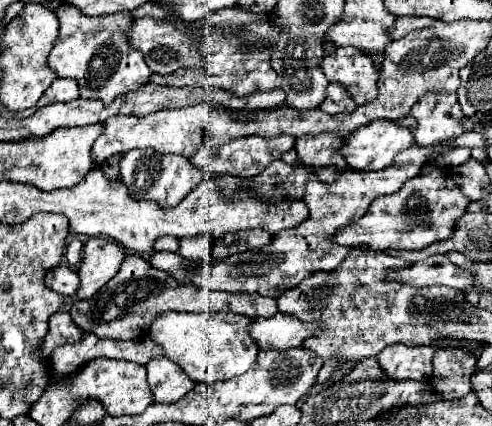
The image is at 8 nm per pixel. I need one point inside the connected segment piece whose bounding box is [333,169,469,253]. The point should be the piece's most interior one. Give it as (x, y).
(424, 211)

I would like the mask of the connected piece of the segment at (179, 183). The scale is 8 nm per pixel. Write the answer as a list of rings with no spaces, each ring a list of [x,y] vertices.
[[[133,149],[133,151],[123,153],[119,167],[121,167],[121,177],[123,177],[121,181],[125,183],[133,199],[157,201],[161,209],[177,207],[187,197],[187,193],[203,179],[203,171],[191,165],[189,159],[181,155],[161,155],[153,149]]]

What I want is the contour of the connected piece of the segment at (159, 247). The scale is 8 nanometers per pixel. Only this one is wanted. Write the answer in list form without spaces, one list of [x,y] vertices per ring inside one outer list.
[[[161,237],[161,241],[157,241],[157,245],[153,245],[155,251],[175,251],[179,249],[179,241],[175,237]]]

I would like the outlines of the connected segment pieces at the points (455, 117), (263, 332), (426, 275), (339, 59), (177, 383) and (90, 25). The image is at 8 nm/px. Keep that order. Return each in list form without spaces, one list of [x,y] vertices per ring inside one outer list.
[[[427,93],[423,101],[417,101],[417,105],[413,105],[411,115],[417,119],[417,127],[413,129],[417,145],[435,145],[445,141],[447,137],[457,137],[463,133],[461,117],[465,115],[461,113],[455,93]]]
[[[277,313],[269,319],[255,319],[249,333],[261,349],[291,349],[301,347],[317,329],[317,323],[303,323],[293,315]]]
[[[435,255],[425,261],[419,261],[407,269],[395,269],[389,271],[389,279],[397,283],[409,283],[415,287],[427,287],[427,285],[445,285],[459,291],[465,291],[471,287],[473,273],[453,265],[447,255]]]
[[[345,47],[335,55],[327,55],[321,63],[329,81],[339,81],[357,105],[365,105],[377,97],[379,67],[369,53]]]
[[[167,357],[149,361],[147,379],[153,391],[153,401],[159,403],[175,403],[195,387],[195,383],[181,371],[181,367]]]
[[[63,3],[55,9],[59,19],[59,37],[49,53],[49,67],[57,77],[73,77],[79,83],[81,97],[97,97],[105,103],[113,103],[117,95],[139,89],[149,81],[151,69],[147,67],[143,53],[129,45],[127,29],[133,27],[133,17],[129,13],[115,13],[109,17],[89,17],[83,15],[75,5]]]

